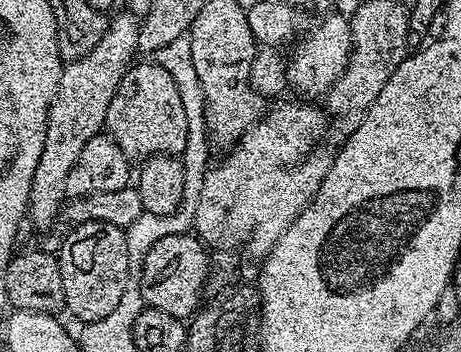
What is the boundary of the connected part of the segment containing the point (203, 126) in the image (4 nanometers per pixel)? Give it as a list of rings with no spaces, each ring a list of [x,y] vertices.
[[[190,35],[176,38],[173,42],[161,46],[161,50],[154,53],[153,60],[154,63],[161,66],[161,70],[166,70],[173,78],[173,82],[177,85],[177,94],[181,94],[181,106],[185,109],[187,137],[185,138],[185,150],[181,153],[184,169],[184,193],[181,205],[172,216],[159,216],[143,211],[141,217],[125,229],[126,250],[133,270],[142,267],[145,254],[153,248],[155,242],[168,237],[169,234],[188,233],[194,227],[198,203],[201,202],[201,186],[209,167],[207,158],[211,154],[210,148],[213,148],[209,141],[207,119],[205,118],[205,94],[201,90],[201,82],[197,79],[197,70],[193,67],[193,46]]]

